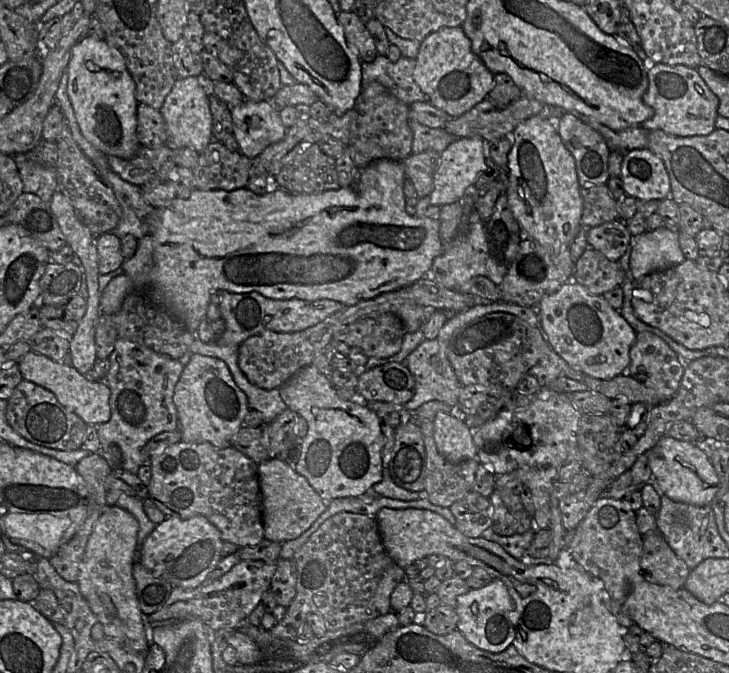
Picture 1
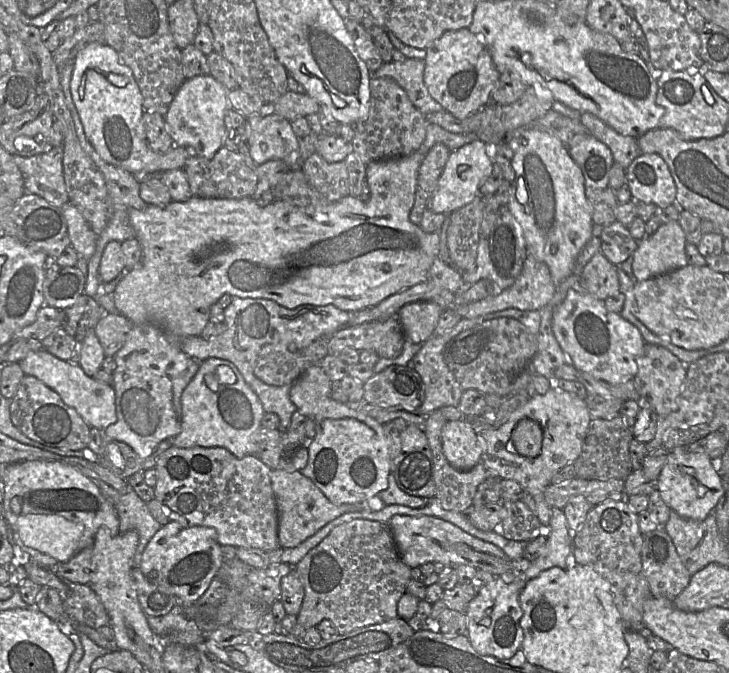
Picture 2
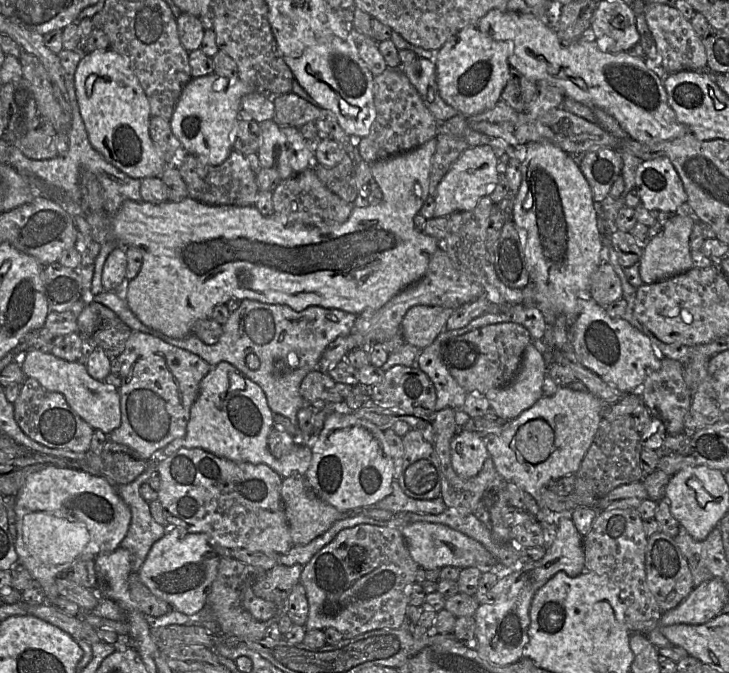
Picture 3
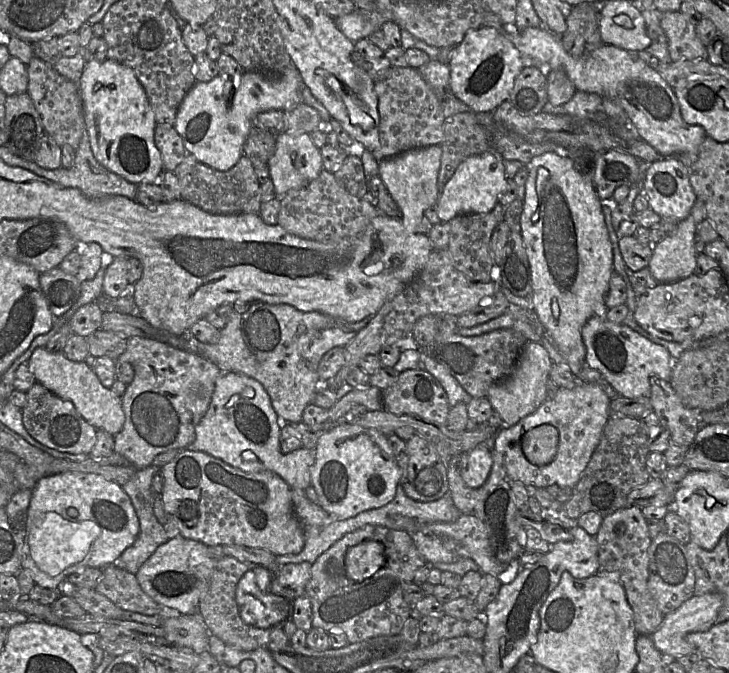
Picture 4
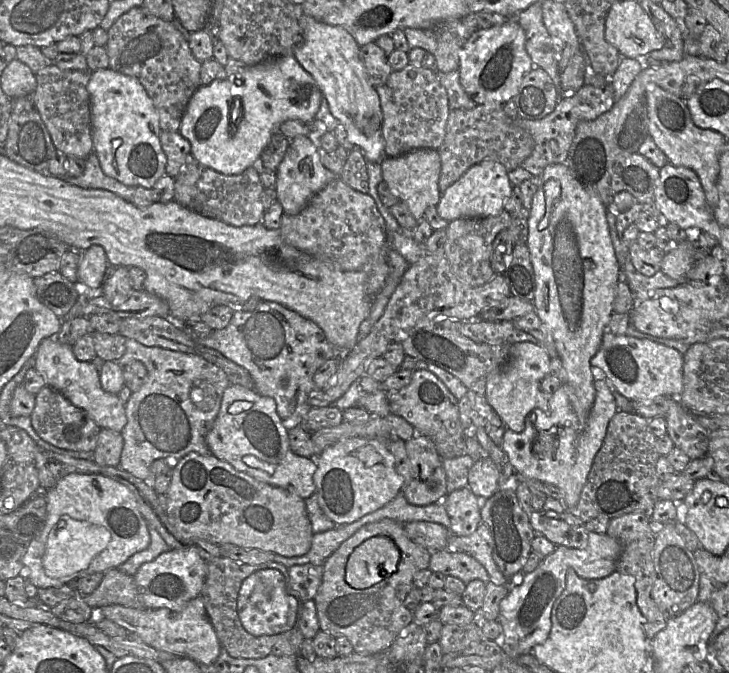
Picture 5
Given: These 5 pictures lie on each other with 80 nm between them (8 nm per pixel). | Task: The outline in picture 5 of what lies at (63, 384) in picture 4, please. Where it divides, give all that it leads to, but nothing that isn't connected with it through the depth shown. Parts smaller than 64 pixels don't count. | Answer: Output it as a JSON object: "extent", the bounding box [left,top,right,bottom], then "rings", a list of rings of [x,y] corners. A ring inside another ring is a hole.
{"extent":[33,336,126,432],"rings":[[[50,336],[40,343],[34,355],[33,368],[42,376],[47,386],[60,392],[101,429],[106,428],[121,432],[126,425],[124,404],[118,395],[103,390],[96,367],[91,362],[77,360],[73,354],[72,346],[58,342],[56,336]]]}

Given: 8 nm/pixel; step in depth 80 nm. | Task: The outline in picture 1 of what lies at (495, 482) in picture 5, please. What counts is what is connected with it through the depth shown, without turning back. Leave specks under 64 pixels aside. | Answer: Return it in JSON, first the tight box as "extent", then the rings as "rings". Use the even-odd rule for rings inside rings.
{"extent":[434,412,477,463],"rings":[[[438,412],[435,415],[434,439],[439,453],[451,463],[477,459],[473,431],[457,413]]]}

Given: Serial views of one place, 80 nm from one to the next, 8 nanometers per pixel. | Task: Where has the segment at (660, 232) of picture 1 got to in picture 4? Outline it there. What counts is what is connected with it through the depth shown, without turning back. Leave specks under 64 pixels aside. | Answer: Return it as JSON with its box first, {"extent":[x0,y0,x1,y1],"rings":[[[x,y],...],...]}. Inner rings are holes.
{"extent":[647,199,705,282],"rings":[[[697,199],[689,216],[678,222],[675,232],[652,245],[653,253],[647,268],[658,282],[675,282],[694,274],[697,257],[694,237],[697,224],[705,219],[705,203]]]}

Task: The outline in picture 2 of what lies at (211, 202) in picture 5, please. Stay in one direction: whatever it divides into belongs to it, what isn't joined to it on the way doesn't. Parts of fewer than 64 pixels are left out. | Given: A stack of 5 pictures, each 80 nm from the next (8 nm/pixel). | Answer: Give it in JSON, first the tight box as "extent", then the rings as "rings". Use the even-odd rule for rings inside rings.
{"extent":[183,146,258,199],"rings":[[[222,146],[213,158],[191,154],[183,167],[193,196],[201,198],[239,199],[253,197],[258,177],[255,169],[248,166],[239,153]]]}

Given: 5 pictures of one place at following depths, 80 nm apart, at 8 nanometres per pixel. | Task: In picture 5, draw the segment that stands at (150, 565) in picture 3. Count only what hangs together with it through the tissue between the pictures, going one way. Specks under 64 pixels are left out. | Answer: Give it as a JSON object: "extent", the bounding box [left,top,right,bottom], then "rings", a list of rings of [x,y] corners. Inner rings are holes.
{"extent":[133,549,208,611],"rings":[[[170,549],[156,559],[142,564],[133,578],[145,608],[180,611],[190,600],[201,595],[207,569],[208,562],[195,549]]]}

